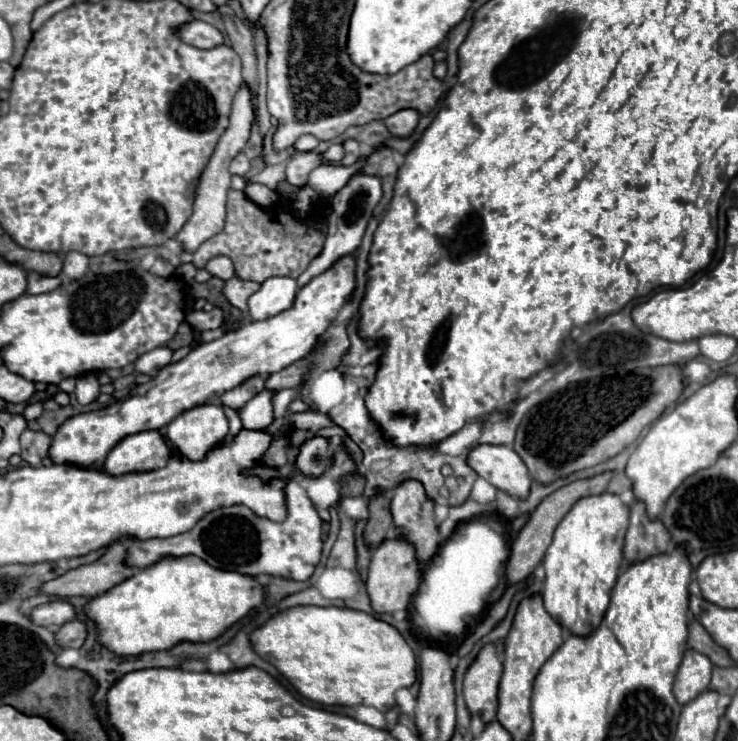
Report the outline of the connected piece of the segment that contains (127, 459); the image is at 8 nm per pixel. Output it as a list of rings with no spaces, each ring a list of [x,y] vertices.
[[[143,430],[125,436],[107,456],[105,472],[111,476],[127,472],[147,472],[163,468],[169,462],[171,450],[159,430]]]

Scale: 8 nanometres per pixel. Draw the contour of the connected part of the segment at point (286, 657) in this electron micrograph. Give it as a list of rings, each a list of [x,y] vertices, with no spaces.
[[[297,606],[273,616],[263,628],[251,634],[255,652],[271,662],[301,696],[325,704],[325,706],[373,706],[379,712],[389,712],[395,702],[395,692],[399,688],[409,688],[417,680],[417,662],[411,646],[405,642],[401,632],[373,618],[371,614],[353,608],[319,608],[319,606]]]

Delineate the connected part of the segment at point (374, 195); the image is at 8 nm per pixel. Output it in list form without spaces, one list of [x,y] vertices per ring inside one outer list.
[[[357,170],[349,182],[331,198],[331,212],[329,212],[329,228],[327,228],[327,238],[325,238],[325,246],[321,250],[321,254],[313,260],[313,264],[309,264],[309,268],[299,276],[299,286],[305,286],[313,276],[325,272],[325,268],[329,268],[335,260],[339,260],[341,256],[347,256],[347,254],[353,254],[359,244],[361,244],[361,238],[365,234],[365,228],[367,228],[367,222],[371,220],[373,216],[373,210],[375,206],[379,204],[383,196],[383,188],[381,188],[381,178],[379,176],[371,176],[371,174],[365,174],[363,170]]]

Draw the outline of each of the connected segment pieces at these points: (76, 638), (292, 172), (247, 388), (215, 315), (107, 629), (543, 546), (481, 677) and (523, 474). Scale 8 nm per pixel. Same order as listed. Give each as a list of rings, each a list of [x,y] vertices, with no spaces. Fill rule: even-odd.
[[[71,620],[55,632],[55,638],[63,648],[81,648],[87,640],[87,626],[81,620]]]
[[[297,152],[287,166],[287,182],[293,186],[305,186],[311,170],[323,162],[321,152]]]
[[[253,376],[253,380],[245,380],[245,384],[225,392],[221,396],[221,404],[229,406],[233,410],[241,410],[255,394],[259,394],[265,388],[265,378],[263,376]]]
[[[213,308],[211,312],[193,310],[193,312],[187,312],[187,322],[199,332],[215,330],[223,324],[223,312],[221,312],[221,308]]]
[[[167,556],[149,568],[137,570],[129,580],[113,586],[103,596],[93,598],[85,610],[99,628],[101,644],[105,644],[111,652],[117,652],[119,656],[137,656],[145,652],[171,650],[179,642],[211,642],[263,602],[265,586],[259,584],[253,576],[213,568],[197,556]]]
[[[607,470],[603,474],[597,474],[593,478],[583,478],[583,480],[575,480],[575,482],[569,482],[565,486],[561,486],[559,490],[555,490],[553,494],[549,494],[537,508],[535,512],[531,514],[529,522],[523,526],[523,530],[519,532],[519,536],[515,538],[515,542],[511,544],[511,556],[507,560],[507,578],[509,582],[519,582],[523,578],[527,578],[535,566],[543,560],[543,554],[545,550],[549,548],[551,544],[551,538],[553,538],[553,532],[557,528],[557,524],[561,522],[561,516],[565,516],[565,512],[569,512],[569,508],[581,498],[581,496],[591,496],[591,494],[601,494],[607,490],[607,484],[609,480],[615,476],[617,472],[615,470]]]
[[[485,644],[469,670],[465,672],[463,696],[471,714],[477,714],[485,724],[497,714],[497,688],[501,680],[501,660],[495,644]]]
[[[479,444],[469,452],[467,464],[489,484],[509,492],[511,496],[525,498],[529,494],[529,472],[517,452],[509,446]]]

